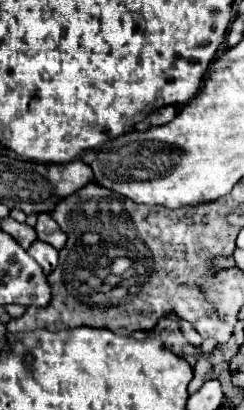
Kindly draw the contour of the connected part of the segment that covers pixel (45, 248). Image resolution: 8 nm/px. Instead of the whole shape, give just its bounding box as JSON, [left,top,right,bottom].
[28,241,58,275]

